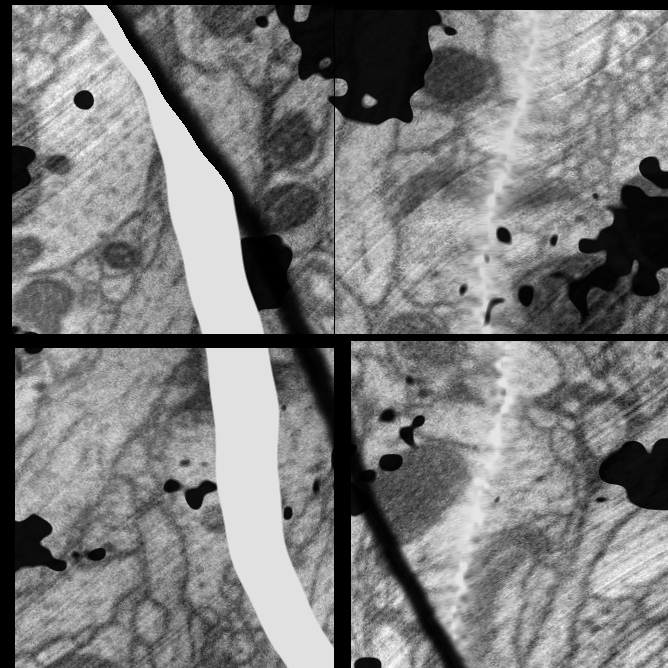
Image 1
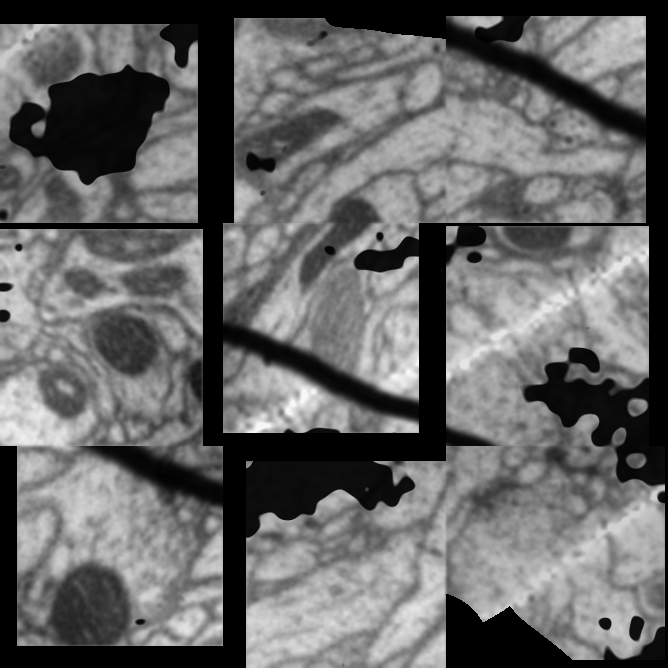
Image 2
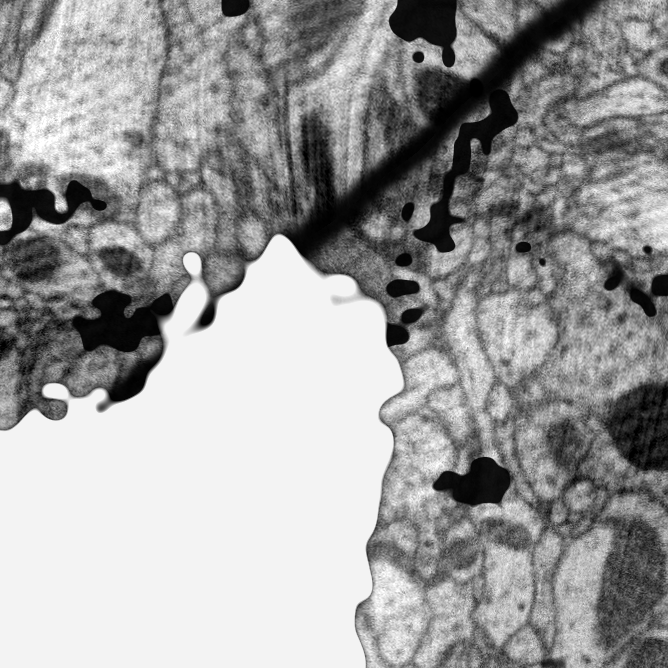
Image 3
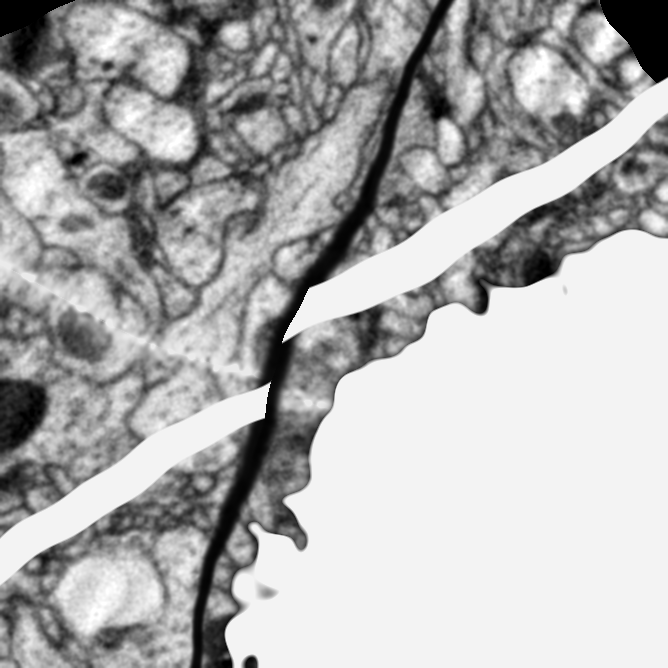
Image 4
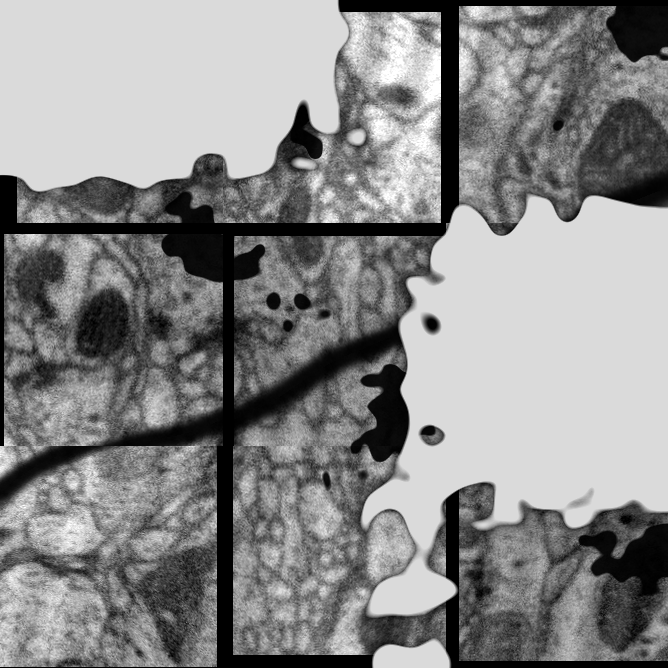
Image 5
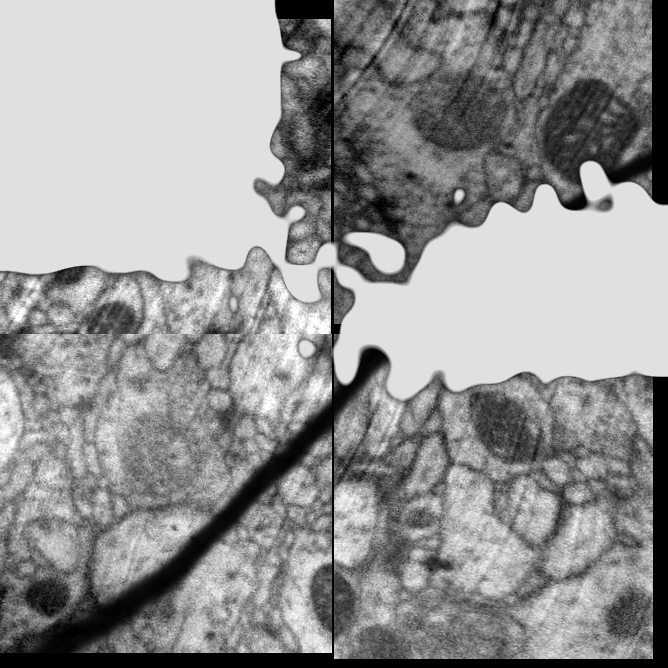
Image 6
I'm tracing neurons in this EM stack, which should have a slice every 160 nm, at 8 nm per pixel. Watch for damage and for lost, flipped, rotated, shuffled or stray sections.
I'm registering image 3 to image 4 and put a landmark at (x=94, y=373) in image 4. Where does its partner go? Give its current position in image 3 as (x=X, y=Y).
(x=571, y=407)

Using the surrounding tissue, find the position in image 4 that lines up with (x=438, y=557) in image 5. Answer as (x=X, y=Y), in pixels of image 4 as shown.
(x=114, y=158)

